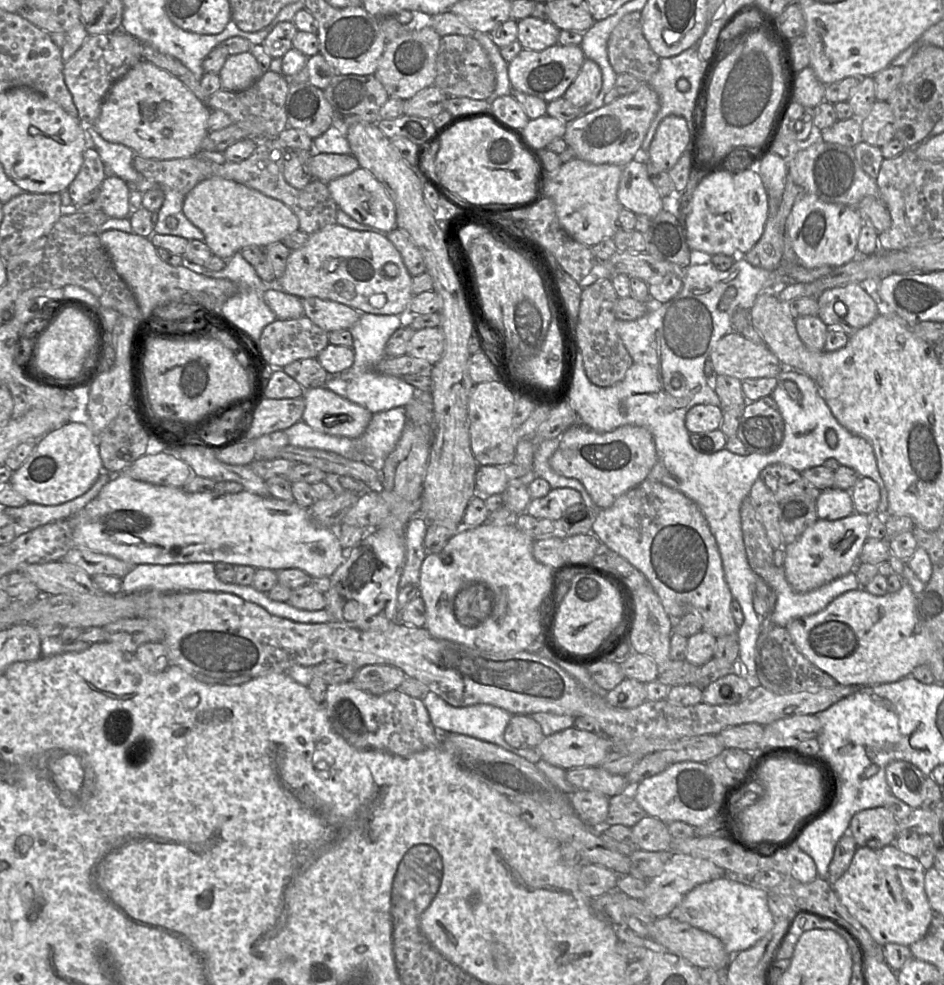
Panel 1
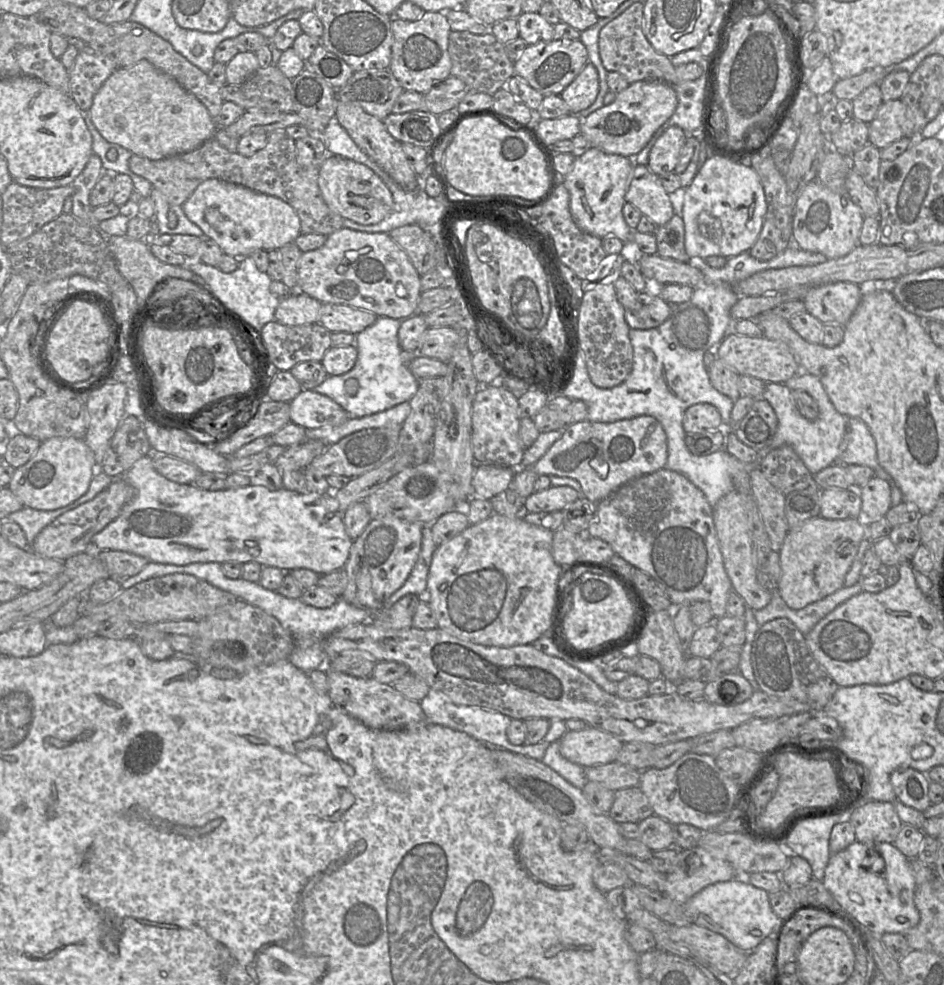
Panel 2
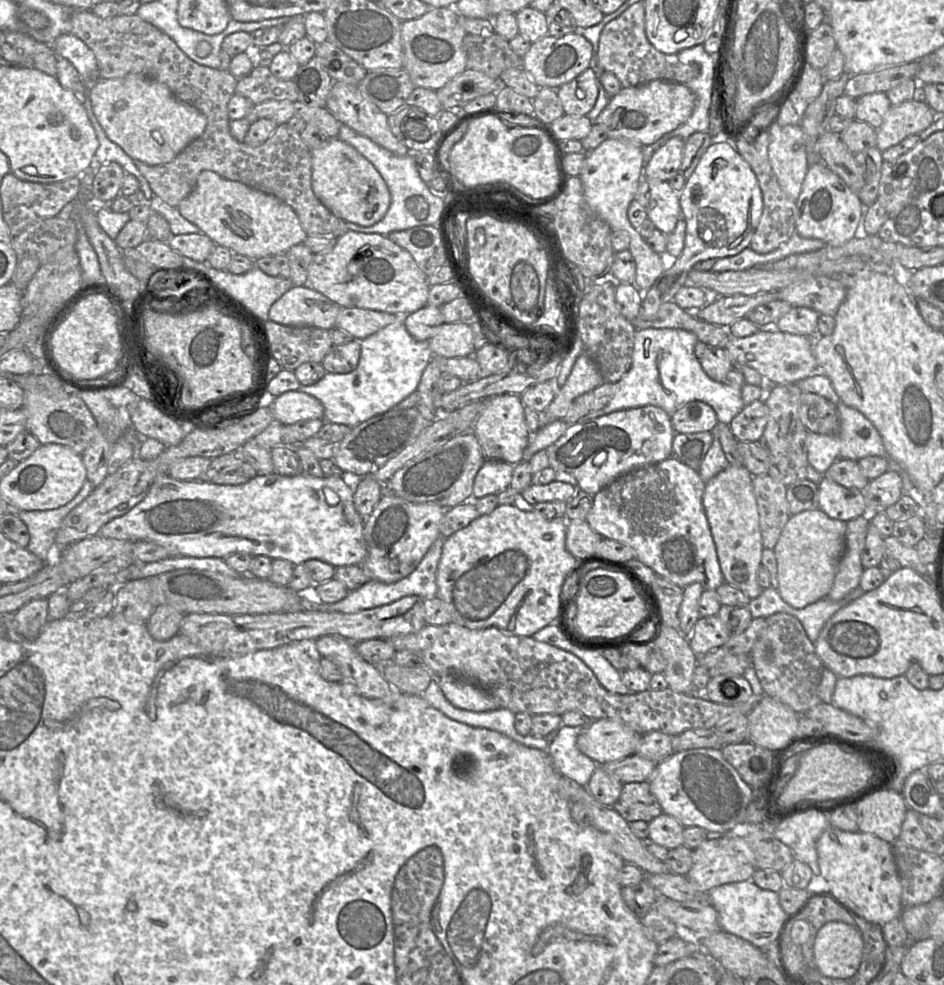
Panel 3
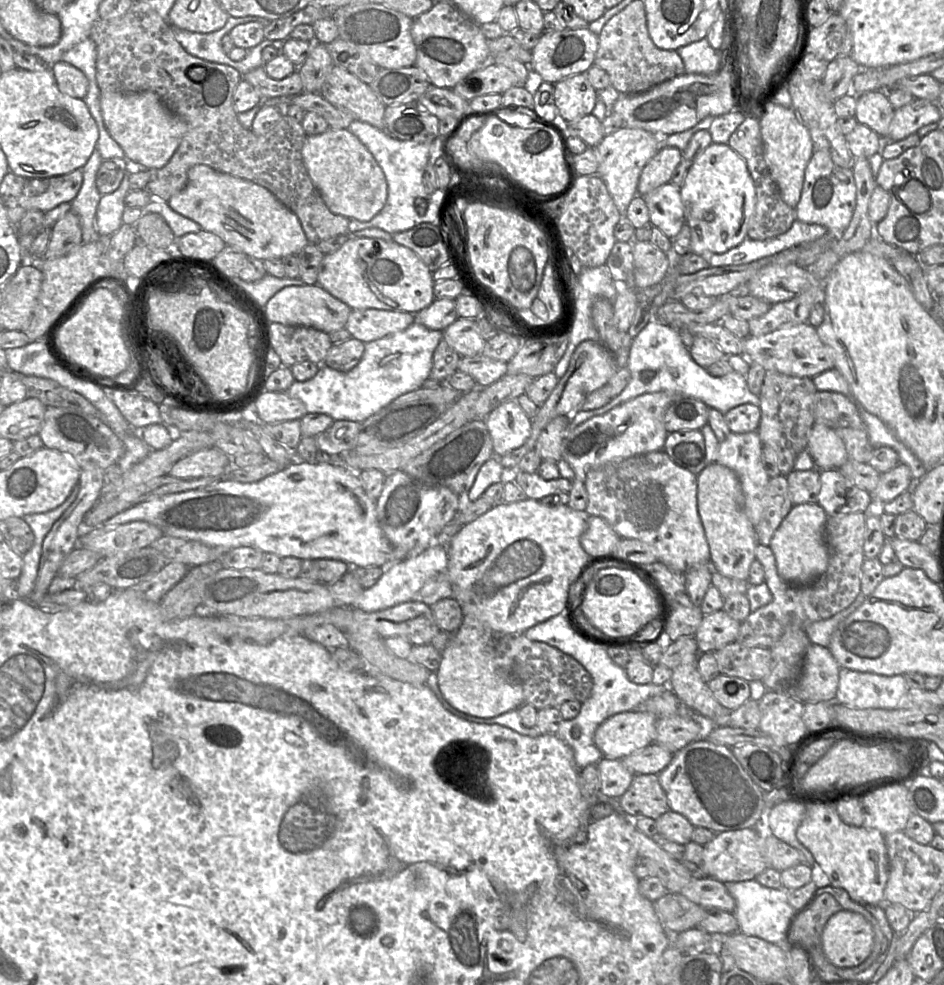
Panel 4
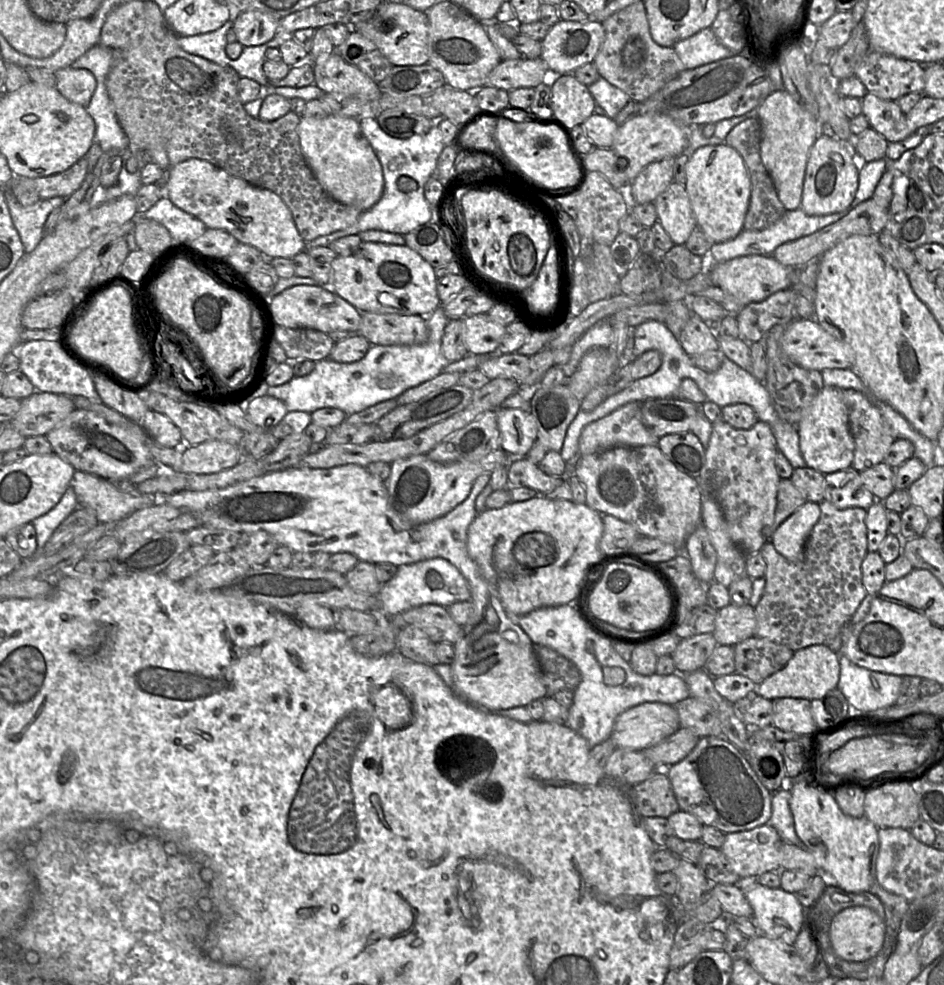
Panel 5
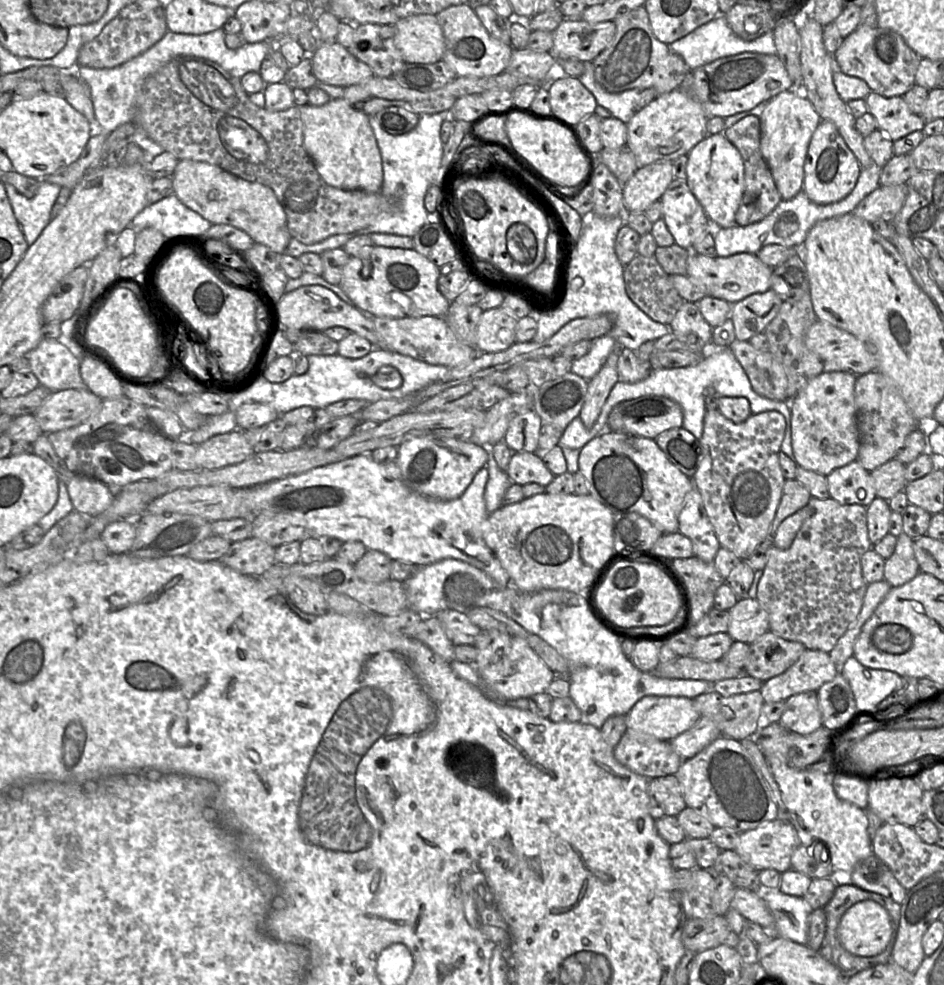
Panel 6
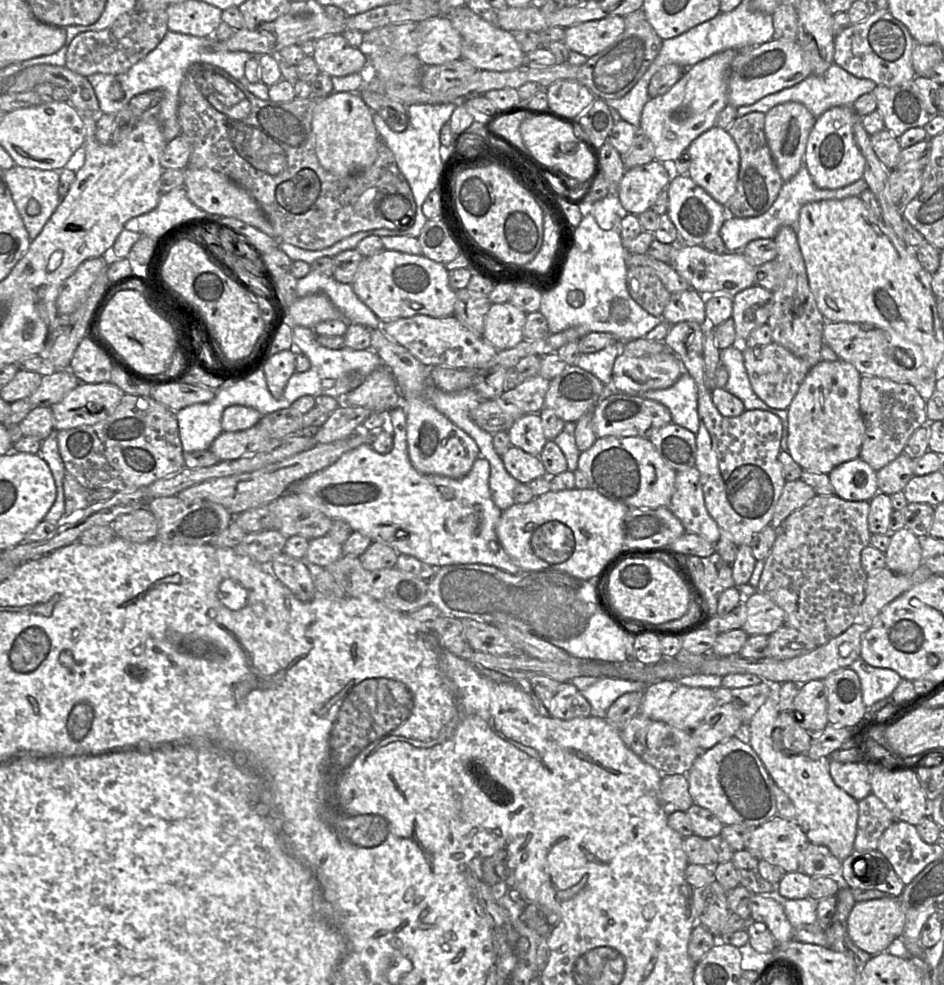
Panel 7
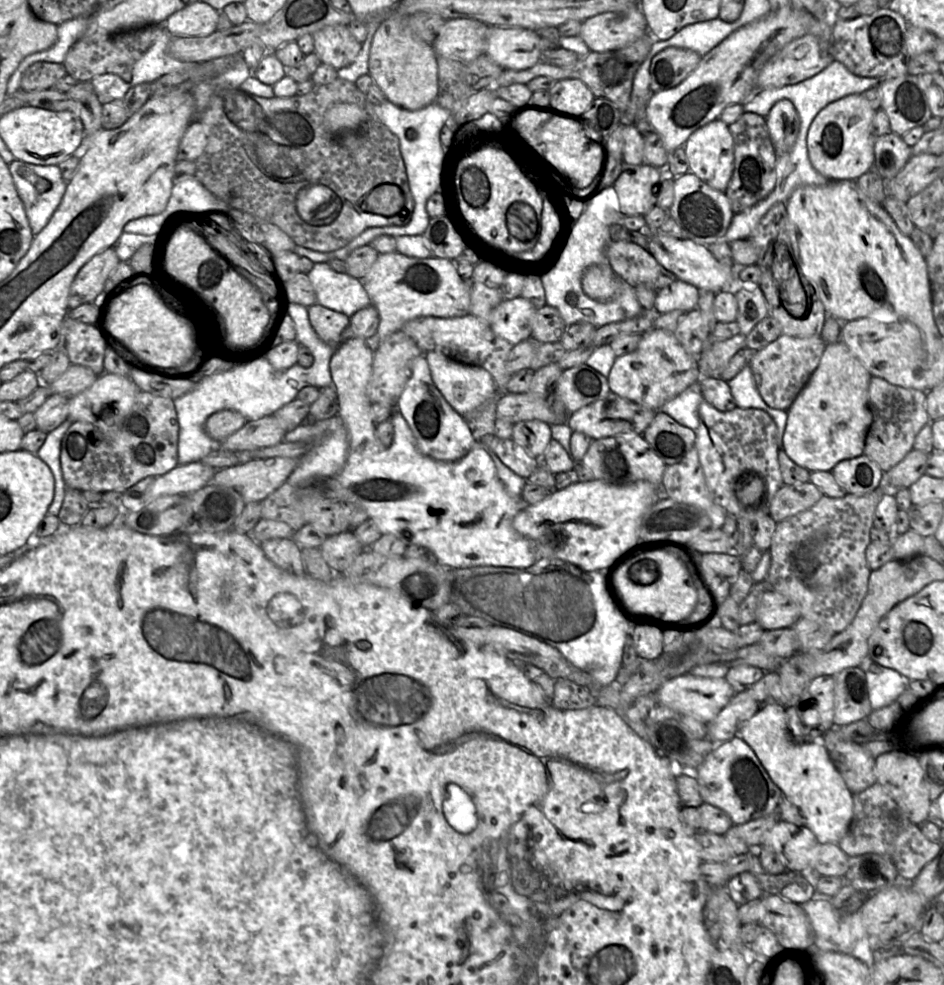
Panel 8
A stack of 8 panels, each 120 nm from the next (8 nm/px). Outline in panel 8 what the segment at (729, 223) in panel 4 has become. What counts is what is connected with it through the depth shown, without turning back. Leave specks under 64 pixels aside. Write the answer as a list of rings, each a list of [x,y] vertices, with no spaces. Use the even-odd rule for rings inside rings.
[[[720,118],[694,131],[684,144],[691,173],[711,188],[726,192],[734,168],[734,142],[729,126]]]

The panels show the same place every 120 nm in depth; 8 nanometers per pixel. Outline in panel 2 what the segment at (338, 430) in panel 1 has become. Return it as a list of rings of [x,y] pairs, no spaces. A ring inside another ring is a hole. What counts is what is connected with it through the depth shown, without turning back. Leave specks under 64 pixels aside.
[[[303,389],[289,405],[291,422],[305,429],[336,426],[350,418],[338,403],[313,389]]]

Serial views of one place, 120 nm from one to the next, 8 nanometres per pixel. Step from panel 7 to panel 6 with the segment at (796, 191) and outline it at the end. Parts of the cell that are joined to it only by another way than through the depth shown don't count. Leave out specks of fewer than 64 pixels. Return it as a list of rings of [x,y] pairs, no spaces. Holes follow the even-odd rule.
[[[872,163],[861,169],[857,183],[849,195],[838,202],[820,205],[812,202],[801,190],[790,200],[781,200],[775,209],[759,222],[747,226],[735,225],[730,228],[713,227],[716,255],[728,257],[737,253],[756,255],[759,250],[770,244],[779,244],[784,247],[796,247],[804,243],[810,229],[819,221],[841,216],[853,212],[855,207],[871,192],[880,186],[882,168]]]

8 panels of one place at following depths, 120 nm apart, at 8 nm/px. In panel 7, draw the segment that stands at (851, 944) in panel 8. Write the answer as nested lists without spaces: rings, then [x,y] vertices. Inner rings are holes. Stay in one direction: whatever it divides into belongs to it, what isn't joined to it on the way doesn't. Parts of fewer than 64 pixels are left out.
[[[776,891],[774,893],[771,893],[771,894],[761,894],[761,895],[775,895],[775,898],[782,904],[784,911],[785,911],[785,914],[786,914],[790,924],[793,927],[795,940],[800,941],[800,942],[804,942],[804,943],[816,944],[816,945],[820,945],[823,947],[827,947],[826,930],[823,929],[819,925],[818,920],[817,920],[817,912],[816,912],[817,901],[813,901],[810,898],[787,899],[787,898],[784,898],[784,897],[780,896],[779,894],[777,894]]]

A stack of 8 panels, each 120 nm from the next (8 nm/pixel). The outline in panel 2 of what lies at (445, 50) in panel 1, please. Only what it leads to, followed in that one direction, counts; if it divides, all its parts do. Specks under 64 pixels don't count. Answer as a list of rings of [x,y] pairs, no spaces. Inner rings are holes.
[[[451,31],[448,40],[448,52],[451,59],[451,75],[461,79],[470,91],[494,95],[504,88],[508,80],[515,74],[514,61],[506,52],[505,44],[489,31],[477,35],[470,32]]]

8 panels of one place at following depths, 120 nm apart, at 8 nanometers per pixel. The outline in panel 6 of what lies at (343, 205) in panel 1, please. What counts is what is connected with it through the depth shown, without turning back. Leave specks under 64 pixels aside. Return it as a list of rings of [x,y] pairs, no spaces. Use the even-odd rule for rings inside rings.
[[[344,98],[330,99],[322,106],[299,106],[304,124],[304,148],[324,181],[342,190],[379,192],[383,183],[382,158],[377,140],[369,123],[369,116],[351,106]]]

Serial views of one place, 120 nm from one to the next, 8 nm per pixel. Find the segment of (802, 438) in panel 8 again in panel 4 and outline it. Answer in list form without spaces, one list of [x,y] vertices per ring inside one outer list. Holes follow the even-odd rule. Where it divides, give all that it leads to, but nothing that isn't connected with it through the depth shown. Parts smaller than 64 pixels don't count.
[[[823,424],[813,425],[806,450],[819,470],[839,469],[849,459],[841,437]]]

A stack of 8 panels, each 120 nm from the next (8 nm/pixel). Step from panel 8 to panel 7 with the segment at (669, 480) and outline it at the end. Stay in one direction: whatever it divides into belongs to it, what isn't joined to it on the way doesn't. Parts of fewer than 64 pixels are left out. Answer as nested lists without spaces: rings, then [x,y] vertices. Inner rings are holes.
[[[695,466],[687,470],[676,471],[675,489],[669,508],[680,520],[686,533],[697,534],[713,544],[718,542],[720,538],[720,529],[705,506],[704,494],[700,484],[700,472]]]

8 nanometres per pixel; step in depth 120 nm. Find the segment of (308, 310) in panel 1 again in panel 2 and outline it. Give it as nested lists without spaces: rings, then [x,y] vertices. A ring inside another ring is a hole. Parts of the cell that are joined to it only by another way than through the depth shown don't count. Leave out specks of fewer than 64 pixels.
[[[322,303],[320,324],[330,332],[358,334],[377,320],[378,316],[370,311],[352,306]]]

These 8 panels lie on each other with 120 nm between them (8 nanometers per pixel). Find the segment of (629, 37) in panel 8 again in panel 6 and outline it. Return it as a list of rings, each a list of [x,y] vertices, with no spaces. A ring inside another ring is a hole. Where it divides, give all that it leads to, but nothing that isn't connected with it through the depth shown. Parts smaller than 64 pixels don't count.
[[[564,18],[553,31],[552,55],[558,59],[592,61],[611,42],[616,32],[614,21],[590,23]]]

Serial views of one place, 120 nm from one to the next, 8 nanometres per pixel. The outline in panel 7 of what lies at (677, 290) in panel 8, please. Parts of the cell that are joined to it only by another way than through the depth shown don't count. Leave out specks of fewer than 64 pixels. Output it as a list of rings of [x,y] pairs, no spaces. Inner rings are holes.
[[[692,288],[671,293],[670,300],[663,311],[662,319],[670,325],[693,321],[701,326],[706,326],[705,297]]]

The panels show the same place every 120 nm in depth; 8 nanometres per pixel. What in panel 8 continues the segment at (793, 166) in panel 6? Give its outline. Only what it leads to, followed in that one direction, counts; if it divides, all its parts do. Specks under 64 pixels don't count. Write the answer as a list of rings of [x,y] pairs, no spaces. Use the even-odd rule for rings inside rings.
[[[788,99],[776,102],[766,117],[766,124],[776,156],[789,153],[800,130],[800,117],[794,104]]]

